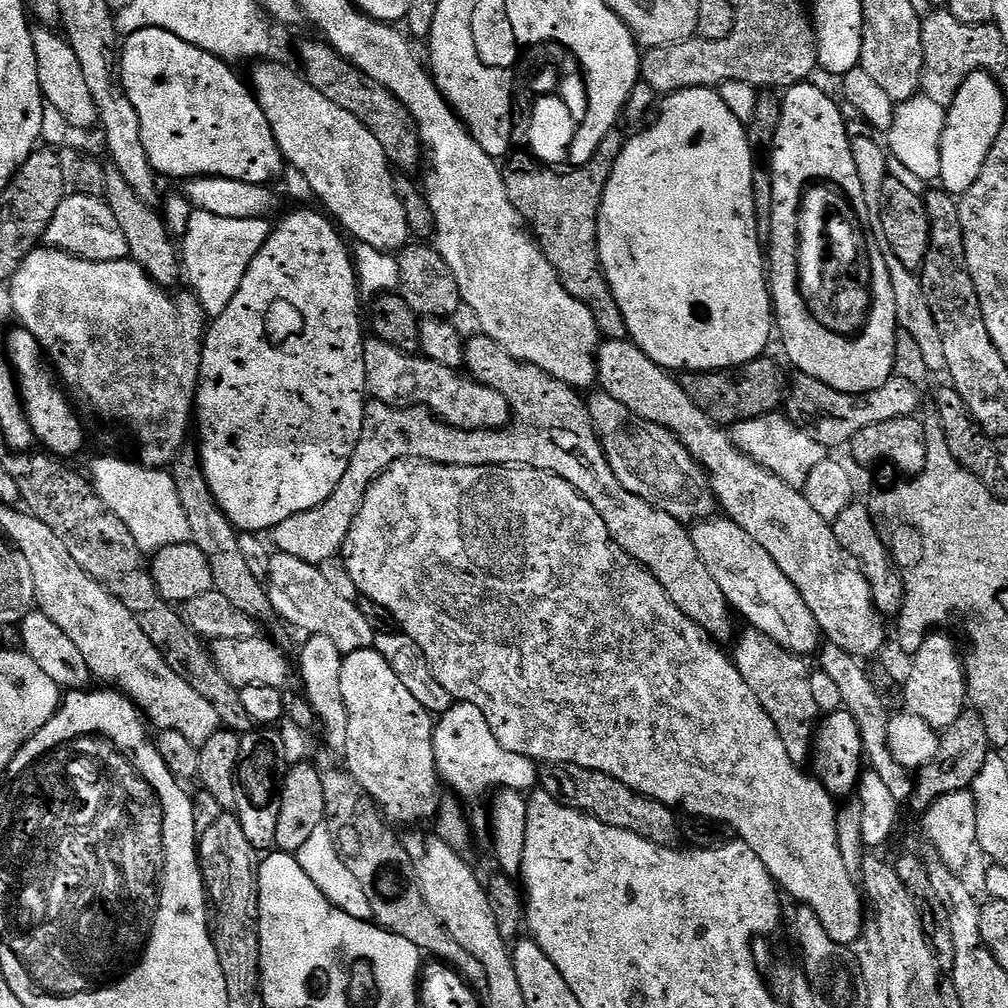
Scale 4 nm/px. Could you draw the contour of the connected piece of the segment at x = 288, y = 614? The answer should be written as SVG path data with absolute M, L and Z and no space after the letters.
M273 551L266 587L272 611L277 617L281 616L286 623L301 628L304 634L330 638L341 654L366 650L375 645L378 632L372 629L367 614L359 608L356 600L341 598L327 584L326 578L322 578L317 565L302 562L302 558L294 558L294 554Z

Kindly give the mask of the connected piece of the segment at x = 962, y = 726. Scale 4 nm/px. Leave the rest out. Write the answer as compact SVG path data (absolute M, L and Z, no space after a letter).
M966 710L954 721L954 726L943 729L940 754L936 760L915 773L916 804L920 810L927 810L940 796L971 789L988 755L990 745L986 738L986 726L982 726L982 718L975 710Z

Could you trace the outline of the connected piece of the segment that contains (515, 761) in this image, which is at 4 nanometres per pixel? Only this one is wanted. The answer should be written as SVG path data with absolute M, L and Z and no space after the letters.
M463 702L453 703L452 708L446 710L444 715L435 721L432 745L439 779L441 781L452 779L456 783L457 790L465 792L468 796L487 797L493 790L502 788L532 790L537 787L537 761L506 750L506 746L502 746L502 742L494 738L478 706Z

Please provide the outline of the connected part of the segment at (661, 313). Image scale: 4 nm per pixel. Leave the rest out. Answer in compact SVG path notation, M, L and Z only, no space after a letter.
M687 88L663 97L659 105L660 117L653 128L640 132L625 143L622 154L606 182L604 197L600 203L598 218L598 254L604 277L608 279L610 290L626 318L626 326L631 341L638 345L658 366L675 370L684 368L685 373L715 372L738 368L765 355L764 347L768 339L774 336L774 313L772 311L772 293L768 291L766 275L766 252L758 238L756 225L756 207L754 206L754 166L752 165L752 144L748 141L746 125L738 122L730 114L726 102L722 102L715 88Z

